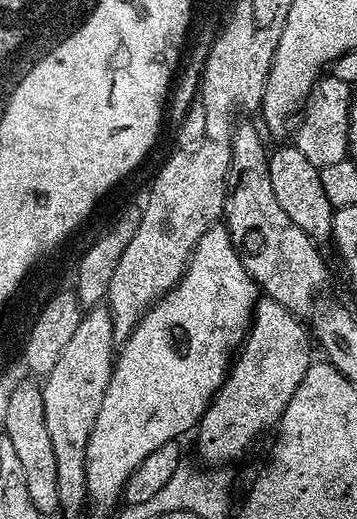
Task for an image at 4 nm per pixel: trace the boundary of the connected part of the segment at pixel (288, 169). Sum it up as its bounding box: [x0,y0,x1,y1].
[267,144,335,244]

